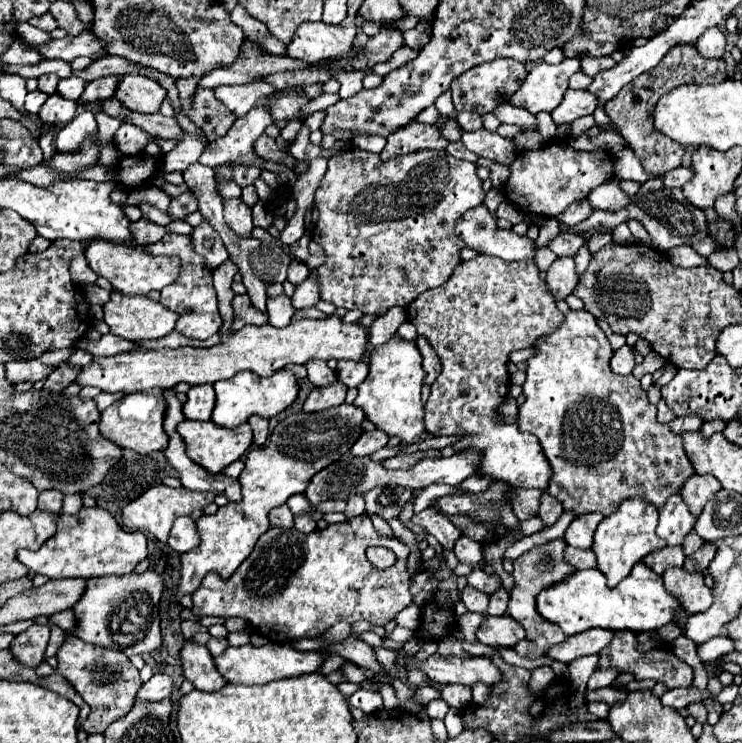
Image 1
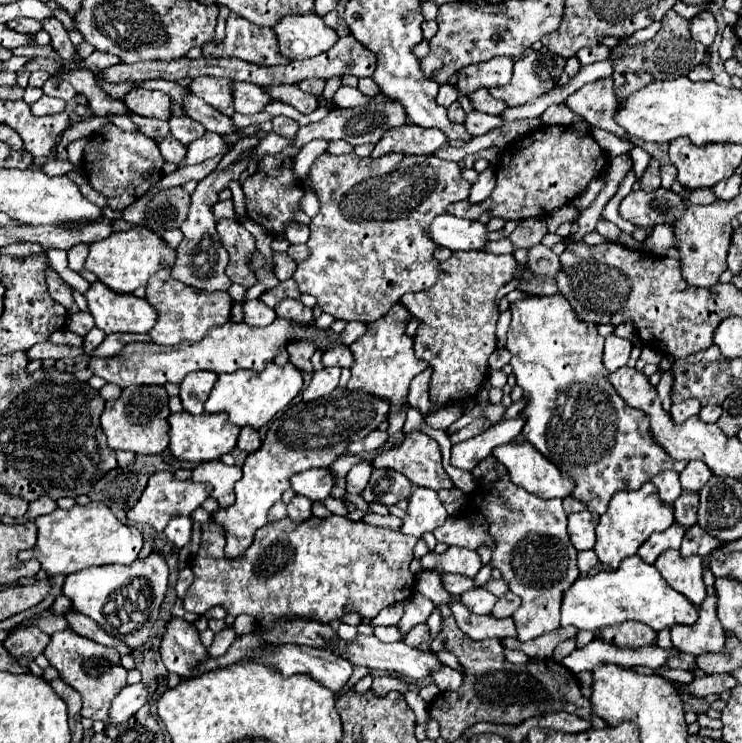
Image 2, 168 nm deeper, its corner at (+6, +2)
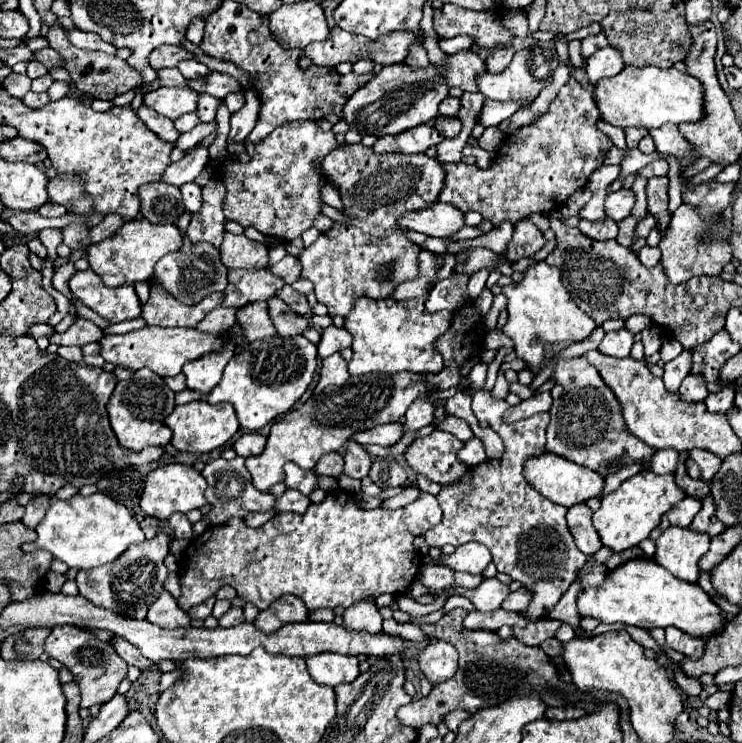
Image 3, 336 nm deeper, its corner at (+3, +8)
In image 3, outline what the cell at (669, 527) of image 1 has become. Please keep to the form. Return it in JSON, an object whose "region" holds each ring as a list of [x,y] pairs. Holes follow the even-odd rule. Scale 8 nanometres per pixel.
{"region":[[[660,449],[656,451],[656,457],[652,459],[652,471],[656,475],[666,475],[666,473],[676,473],[680,459],[674,449]]]}

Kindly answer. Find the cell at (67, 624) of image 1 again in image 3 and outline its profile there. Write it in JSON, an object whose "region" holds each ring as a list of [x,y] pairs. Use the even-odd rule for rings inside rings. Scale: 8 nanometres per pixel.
{"region":[[[112,637],[112,641],[110,641],[110,645],[116,649],[116,653],[126,661],[126,663],[130,663],[130,665],[136,665],[140,671],[144,671],[144,669],[148,669],[148,667],[152,667],[152,663],[140,653],[140,649],[136,649],[136,645],[132,645],[132,643],[128,643],[124,637]]]}

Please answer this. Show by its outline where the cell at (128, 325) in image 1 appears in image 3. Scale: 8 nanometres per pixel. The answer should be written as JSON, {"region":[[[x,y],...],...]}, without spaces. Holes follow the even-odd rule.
{"region":[[[92,269],[76,271],[68,281],[68,287],[86,307],[96,311],[108,323],[138,319],[142,315],[142,303],[134,285],[122,285],[116,289],[106,287]]]}

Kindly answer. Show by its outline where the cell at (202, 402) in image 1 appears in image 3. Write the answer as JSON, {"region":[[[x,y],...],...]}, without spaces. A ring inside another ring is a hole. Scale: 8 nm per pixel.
{"region":[[[224,349],[224,353],[212,353],[212,357],[202,357],[200,361],[190,361],[188,365],[184,365],[182,373],[186,375],[186,387],[202,393],[206,399],[210,389],[214,389],[220,381],[224,367],[228,365],[232,355],[234,353],[228,353],[228,349]]]}

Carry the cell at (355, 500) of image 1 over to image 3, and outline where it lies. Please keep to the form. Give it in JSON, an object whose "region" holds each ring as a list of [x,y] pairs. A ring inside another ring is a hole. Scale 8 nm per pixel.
{"region":[[[348,441],[344,455],[344,474],[352,479],[366,477],[372,465],[372,455],[366,453],[362,445],[356,445],[354,441]]]}

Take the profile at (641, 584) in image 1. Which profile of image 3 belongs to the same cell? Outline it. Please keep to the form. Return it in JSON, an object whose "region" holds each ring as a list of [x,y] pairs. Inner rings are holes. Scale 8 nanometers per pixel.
{"region":[[[646,557],[630,559],[608,571],[600,587],[584,589],[578,595],[578,613],[602,623],[626,623],[640,629],[678,627],[694,637],[710,637],[724,627],[720,607],[698,585],[672,577],[662,565]]]}

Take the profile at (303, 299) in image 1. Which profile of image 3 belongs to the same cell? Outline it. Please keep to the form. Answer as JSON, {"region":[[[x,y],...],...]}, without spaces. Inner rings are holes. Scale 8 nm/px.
{"region":[[[230,269],[224,307],[244,307],[252,301],[268,301],[282,285],[284,279],[272,275],[268,269]]]}

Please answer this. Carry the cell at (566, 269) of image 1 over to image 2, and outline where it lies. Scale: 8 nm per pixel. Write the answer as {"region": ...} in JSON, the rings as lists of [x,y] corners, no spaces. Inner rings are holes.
{"region":[[[541,243],[527,249],[527,267],[533,273],[549,275],[549,277],[555,277],[555,273],[561,271],[559,257],[551,249],[547,249],[545,245],[541,245]]]}

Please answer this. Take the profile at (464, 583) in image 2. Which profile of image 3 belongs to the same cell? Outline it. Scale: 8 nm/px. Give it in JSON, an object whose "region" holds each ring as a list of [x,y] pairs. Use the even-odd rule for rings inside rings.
{"region":[[[424,565],[420,581],[430,589],[446,589],[454,583],[454,569],[448,569],[446,565]]]}

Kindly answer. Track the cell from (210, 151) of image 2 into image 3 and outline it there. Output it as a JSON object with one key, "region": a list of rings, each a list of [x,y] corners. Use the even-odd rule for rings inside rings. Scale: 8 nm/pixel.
{"region":[[[198,143],[194,149],[190,149],[186,153],[184,159],[170,163],[170,167],[164,171],[162,181],[176,185],[176,187],[180,187],[184,183],[192,183],[202,173],[202,169],[208,165],[208,161],[210,161],[208,147]]]}

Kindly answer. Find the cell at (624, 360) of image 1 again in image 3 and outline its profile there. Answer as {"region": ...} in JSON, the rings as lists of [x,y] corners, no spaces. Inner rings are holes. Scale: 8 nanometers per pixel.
{"region":[[[618,329],[618,331],[608,331],[606,337],[602,339],[602,343],[598,345],[598,351],[602,355],[608,355],[608,357],[616,357],[616,359],[624,359],[628,357],[630,353],[630,347],[634,343],[632,339],[634,335],[626,329]]]}

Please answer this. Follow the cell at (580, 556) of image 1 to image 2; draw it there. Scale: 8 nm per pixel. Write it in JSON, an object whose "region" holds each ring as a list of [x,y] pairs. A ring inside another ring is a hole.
{"region":[[[593,549],[581,551],[581,553],[579,553],[579,569],[581,569],[581,575],[585,575],[585,573],[587,573],[589,569],[593,569],[593,567],[599,567],[601,571],[609,571],[609,567],[605,567],[605,565],[599,563],[599,559],[597,559],[597,555],[595,555]]]}

